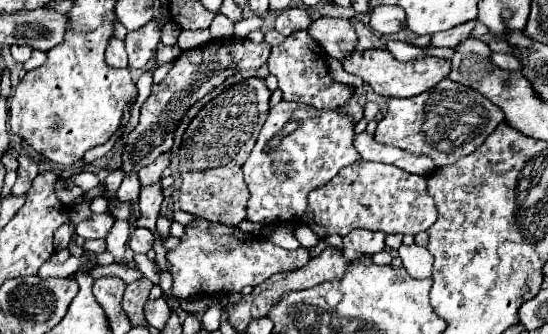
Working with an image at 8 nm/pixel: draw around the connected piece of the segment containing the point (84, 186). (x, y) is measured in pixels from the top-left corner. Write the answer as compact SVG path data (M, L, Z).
M82 172L73 175L71 180L76 183L76 185L78 185L84 191L84 193L87 193L89 190L95 187L102 186L98 176L90 172Z

